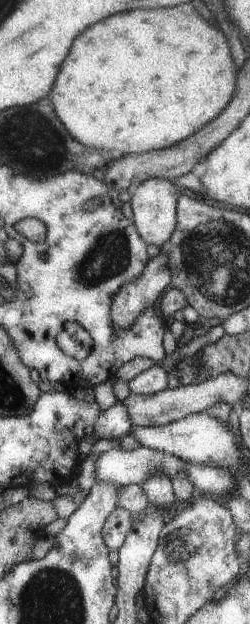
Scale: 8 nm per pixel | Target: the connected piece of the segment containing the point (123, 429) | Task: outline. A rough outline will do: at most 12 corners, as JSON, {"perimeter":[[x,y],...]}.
{"perimeter":[[117,402],[101,411],[96,439],[120,439],[129,433],[126,408]]}

